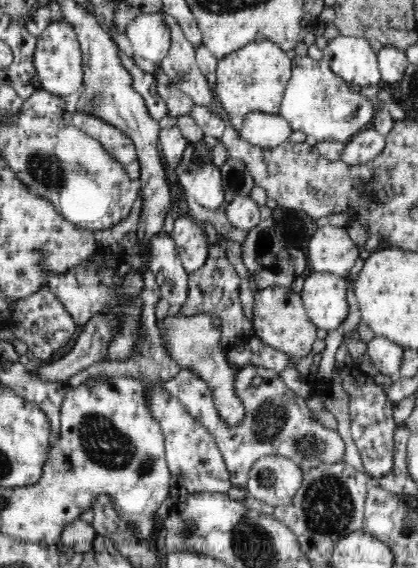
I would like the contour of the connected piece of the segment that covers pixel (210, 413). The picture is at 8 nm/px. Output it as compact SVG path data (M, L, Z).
M259 366L240 368L240 373L237 374L236 395L245 407L245 416L239 425L233 425L232 428L217 416L217 409L213 404L213 391L195 374L180 371L173 380L165 381L164 389L178 398L188 414L198 419L213 435L229 471L231 486L233 489L235 486L241 487L242 492L245 489L247 495L242 503L250 509L256 510L261 502L248 494L246 482L249 469L263 455L279 455L292 459L292 462L301 467L303 473L325 464L342 462L345 442L339 433L326 428L311 416L304 416L301 407L295 403L296 396L293 391L273 370Z

